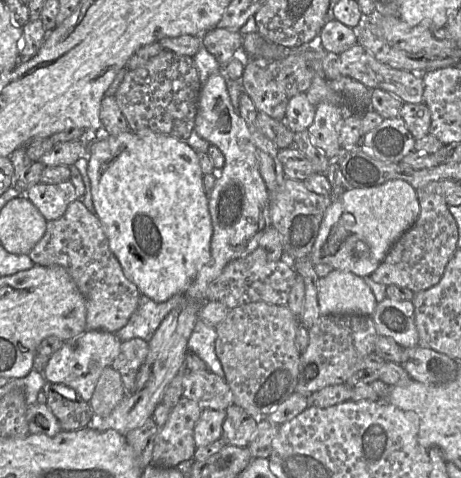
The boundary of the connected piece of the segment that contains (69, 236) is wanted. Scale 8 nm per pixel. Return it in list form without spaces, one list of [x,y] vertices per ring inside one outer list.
[[[79,199],[68,205],[62,217],[47,221],[44,236],[28,255],[36,265],[58,265],[66,269],[86,302],[86,330],[105,330],[117,333],[127,324],[131,315],[138,307],[141,296],[139,288],[125,275],[121,263],[110,248],[110,242],[97,215],[91,213]]]

